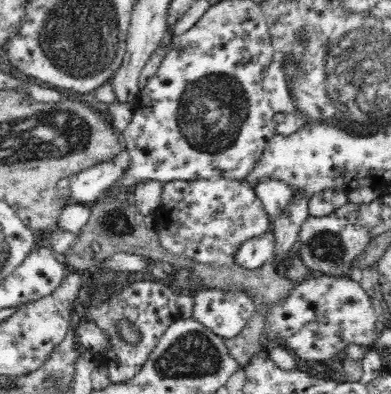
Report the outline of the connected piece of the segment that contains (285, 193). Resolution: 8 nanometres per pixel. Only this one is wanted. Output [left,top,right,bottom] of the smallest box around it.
[253,179,295,219]

